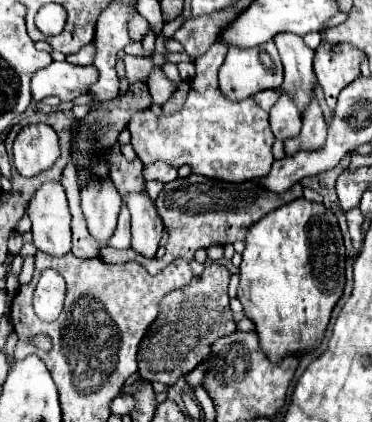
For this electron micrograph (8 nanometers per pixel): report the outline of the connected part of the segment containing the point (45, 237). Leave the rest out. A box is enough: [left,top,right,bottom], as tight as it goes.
[26,182,70,256]

